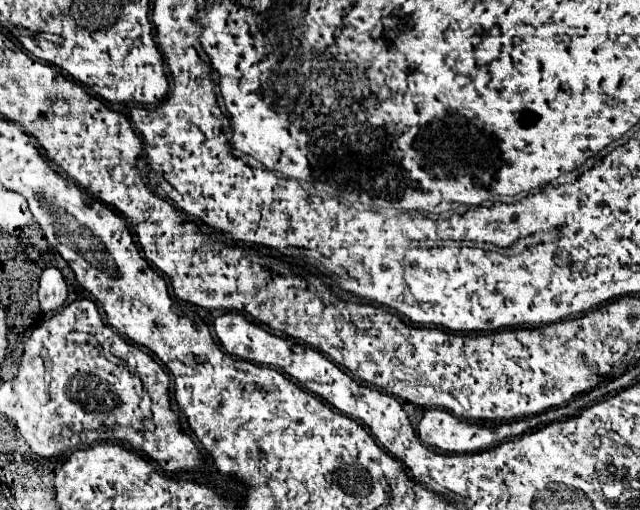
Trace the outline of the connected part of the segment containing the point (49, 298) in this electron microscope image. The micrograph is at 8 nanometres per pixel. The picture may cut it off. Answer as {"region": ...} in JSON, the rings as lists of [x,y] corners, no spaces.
{"region":[[[49,267],[43,271],[39,279],[39,305],[43,313],[53,313],[59,311],[67,299],[67,283],[61,275],[59,269]]]}

